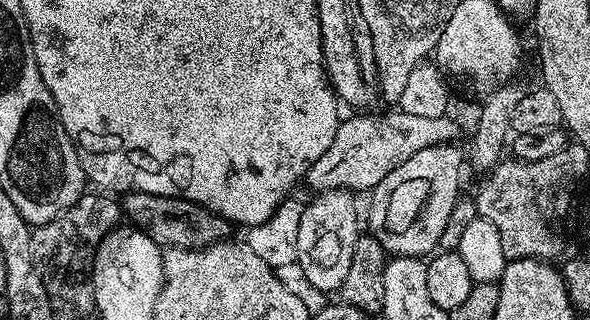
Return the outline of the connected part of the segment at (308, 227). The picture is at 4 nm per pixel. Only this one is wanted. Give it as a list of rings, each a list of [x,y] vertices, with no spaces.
[[[325,190],[314,197],[301,212],[301,224],[297,231],[298,262],[314,287],[326,292],[338,291],[349,273],[353,248],[361,237],[361,210],[359,214],[355,207],[356,195],[350,190]]]

